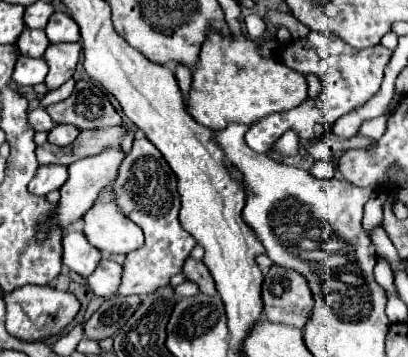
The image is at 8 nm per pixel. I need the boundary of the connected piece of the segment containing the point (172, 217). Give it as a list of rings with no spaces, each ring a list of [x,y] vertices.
[[[148,138],[134,140],[132,150],[120,164],[118,178],[114,180],[112,188],[118,208],[122,208],[122,212],[126,212],[126,216],[138,224],[146,236],[146,244],[126,256],[118,294],[144,296],[160,286],[166,286],[174,274],[182,272],[182,264],[190,256],[190,250],[196,246],[196,240],[192,240],[178,222],[180,194],[176,188],[176,176],[160,150]]]

